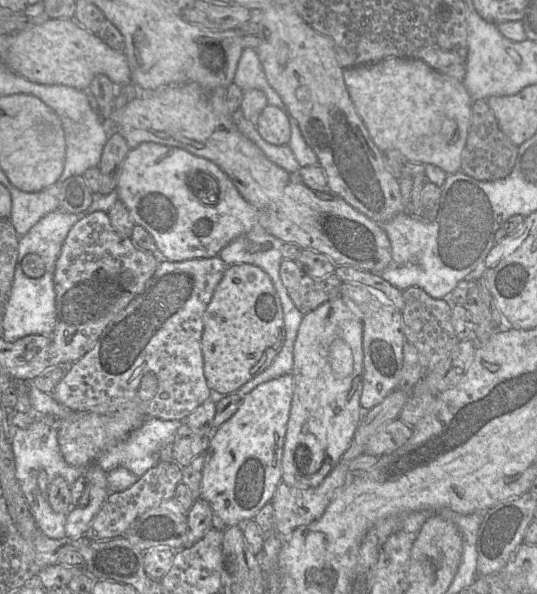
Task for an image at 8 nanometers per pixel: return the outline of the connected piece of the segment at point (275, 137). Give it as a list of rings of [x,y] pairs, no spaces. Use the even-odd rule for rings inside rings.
[[[267,105],[257,123],[259,135],[272,145],[288,145],[291,138],[290,122],[286,114],[278,107]]]

